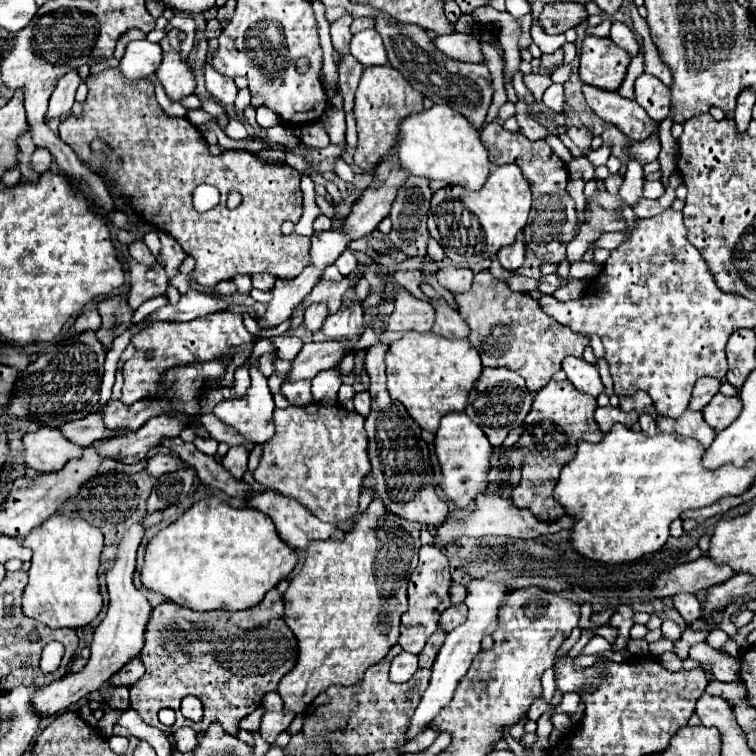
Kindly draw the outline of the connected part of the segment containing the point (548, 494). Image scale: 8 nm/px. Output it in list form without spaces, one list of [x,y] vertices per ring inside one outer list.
[[[550,380],[544,388],[538,390],[532,410],[524,420],[520,440],[516,442],[516,448],[526,450],[522,460],[522,478],[512,490],[512,500],[518,508],[532,510],[542,522],[554,522],[564,516],[564,508],[552,498],[552,490],[562,466],[572,460],[576,452],[576,442],[582,438],[586,442],[598,444],[604,438],[600,428],[594,424],[594,410],[596,398],[574,390],[570,380]]]

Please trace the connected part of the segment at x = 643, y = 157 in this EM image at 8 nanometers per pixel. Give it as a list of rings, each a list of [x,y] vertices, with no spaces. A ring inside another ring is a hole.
[[[650,136],[650,140],[644,140],[644,142],[628,142],[626,146],[626,154],[640,162],[642,166],[646,166],[648,162],[654,162],[658,158],[658,152],[660,152],[660,142],[658,142],[658,136]]]

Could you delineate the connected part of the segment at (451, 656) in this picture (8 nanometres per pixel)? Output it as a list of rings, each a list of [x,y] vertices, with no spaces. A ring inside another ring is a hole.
[[[472,580],[468,584],[468,596],[466,596],[466,606],[468,606],[468,620],[466,624],[458,626],[454,632],[450,632],[446,636],[446,642],[444,646],[440,648],[440,654],[432,666],[432,680],[430,680],[430,686],[428,690],[424,692],[422,700],[420,700],[420,706],[416,708],[412,720],[410,720],[410,728],[408,728],[408,740],[412,740],[418,732],[422,732],[426,728],[426,724],[430,720],[434,720],[434,716],[440,712],[440,708],[444,708],[450,700],[452,700],[452,694],[458,686],[458,680],[468,672],[470,668],[470,662],[472,658],[480,652],[480,640],[486,636],[486,634],[492,634],[498,620],[496,620],[496,614],[498,614],[498,606],[502,602],[502,596],[506,596],[508,592],[508,586],[506,584],[498,584],[498,582],[488,582],[488,580]]]

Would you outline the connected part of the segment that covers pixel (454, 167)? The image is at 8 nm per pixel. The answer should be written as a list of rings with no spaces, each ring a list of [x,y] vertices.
[[[434,104],[422,114],[408,116],[400,124],[400,140],[396,144],[400,164],[414,176],[426,176],[430,180],[444,180],[446,184],[458,184],[466,190],[480,190],[490,176],[488,150],[480,140],[480,132],[458,112],[442,104]]]

